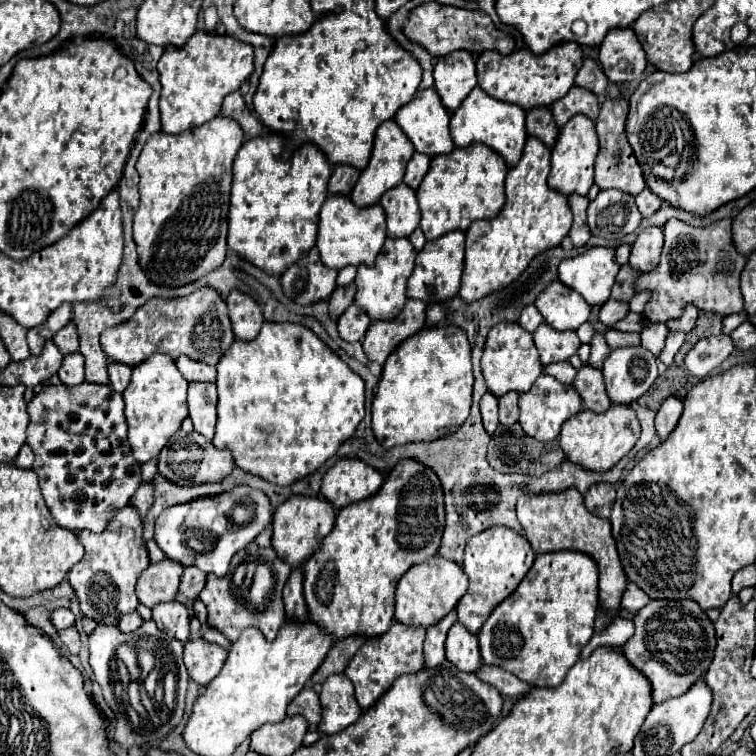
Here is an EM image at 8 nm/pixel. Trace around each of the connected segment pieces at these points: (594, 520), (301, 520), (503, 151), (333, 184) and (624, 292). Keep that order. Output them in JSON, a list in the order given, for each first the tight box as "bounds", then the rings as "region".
[{"bounds":[517,489,625,609],"region":[[[565,489],[561,493],[521,493],[517,499],[517,517],[523,527],[523,535],[531,543],[535,553],[549,551],[583,551],[591,555],[599,565],[599,599],[607,609],[619,609],[621,595],[625,591],[625,571],[619,563],[617,547],[611,533],[609,519],[597,517],[587,511],[583,495],[577,489]]]},{"bounds":[273,495,335,567],"region":[[[291,495],[273,513],[273,549],[291,567],[299,567],[311,557],[311,553],[319,547],[317,543],[321,543],[321,539],[333,529],[333,525],[335,509],[329,505],[329,501],[325,501],[325,497]]]},{"bounds":[451,87,527,165],"region":[[[475,87],[467,99],[451,113],[451,137],[457,147],[467,147],[471,143],[483,143],[495,149],[507,165],[517,165],[527,141],[525,133],[525,111],[519,105],[509,105],[505,101],[493,101],[481,87]]]},{"bounds":[329,165,359,195],"region":[[[335,165],[333,167],[333,175],[329,179],[329,193],[343,193],[343,195],[349,195],[353,185],[357,183],[357,177],[359,177],[359,171],[351,165]]]},{"bounds":[611,263,643,303],"region":[[[629,263],[621,267],[617,279],[615,279],[615,285],[611,289],[611,299],[615,301],[625,301],[629,303],[635,295],[637,295],[637,289],[635,289],[635,279],[641,277],[643,273],[637,273],[637,269],[633,269]]]}]

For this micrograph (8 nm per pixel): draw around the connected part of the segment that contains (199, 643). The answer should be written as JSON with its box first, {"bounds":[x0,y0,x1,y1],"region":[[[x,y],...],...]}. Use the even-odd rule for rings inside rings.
{"bounds":[183,639,227,685],"region":[[[205,639],[187,641],[183,655],[189,677],[199,685],[207,685],[221,671],[227,659],[227,651],[221,645],[209,643]]]}

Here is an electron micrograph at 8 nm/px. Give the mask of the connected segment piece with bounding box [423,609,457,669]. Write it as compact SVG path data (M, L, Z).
M449 611L437 625L427 629L423 653L425 653L425 667L437 667L445 661L445 637L449 627L457 621L457 611Z

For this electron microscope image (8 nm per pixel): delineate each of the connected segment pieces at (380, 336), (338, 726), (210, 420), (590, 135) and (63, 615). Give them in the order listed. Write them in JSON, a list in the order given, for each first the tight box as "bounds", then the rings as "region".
[{"bounds":[363,299,425,363],"region":[[[407,299],[405,309],[393,321],[373,321],[363,337],[363,349],[369,361],[385,363],[389,353],[407,337],[423,329],[425,325],[425,301]]]},{"bounds":[319,675,361,735],"region":[[[331,675],[319,693],[323,707],[323,721],[319,725],[321,733],[333,735],[347,729],[361,715],[361,707],[357,705],[353,683],[343,675]]]},{"bounds":[187,383,217,439],"region":[[[189,383],[187,393],[187,405],[189,405],[189,417],[195,425],[195,431],[203,433],[203,437],[211,439],[215,433],[215,421],[217,421],[217,387],[215,383]]]},{"bounds":[549,113,599,195],"region":[[[581,113],[577,117],[571,117],[563,125],[559,139],[553,147],[549,185],[553,185],[553,189],[561,191],[563,195],[571,195],[571,193],[587,195],[589,187],[593,185],[597,153],[599,153],[599,141],[597,141],[597,131],[595,131],[595,121],[581,117]]]},{"bounds":[49,609,75,629],"region":[[[53,609],[49,617],[51,617],[51,623],[55,629],[67,629],[75,623],[75,617],[69,609]]]}]

